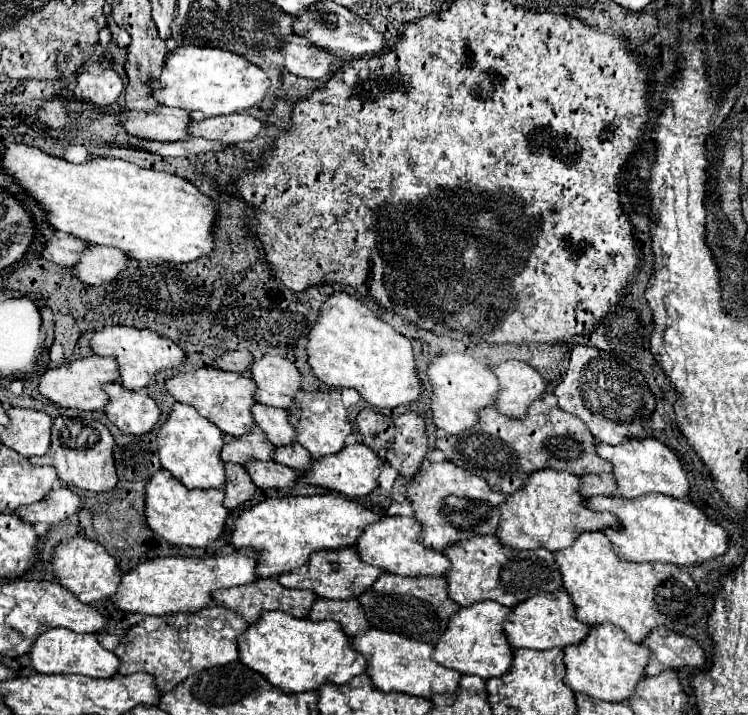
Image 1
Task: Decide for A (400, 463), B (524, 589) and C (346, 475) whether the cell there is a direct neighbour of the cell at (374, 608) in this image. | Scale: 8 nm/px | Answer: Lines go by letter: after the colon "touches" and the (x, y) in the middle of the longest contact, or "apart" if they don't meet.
A: apart
B: touches (449, 594)
C: apart

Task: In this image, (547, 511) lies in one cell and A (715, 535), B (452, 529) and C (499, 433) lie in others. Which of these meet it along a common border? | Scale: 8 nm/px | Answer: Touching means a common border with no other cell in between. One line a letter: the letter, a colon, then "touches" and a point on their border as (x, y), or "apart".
A: touches (605, 512)
B: touches (499, 514)
C: touches (544, 469)

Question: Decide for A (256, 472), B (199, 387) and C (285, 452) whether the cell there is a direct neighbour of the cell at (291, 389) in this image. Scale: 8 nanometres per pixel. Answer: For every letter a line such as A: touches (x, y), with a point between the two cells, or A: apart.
A: apart
B: touches (256, 388)
C: apart

